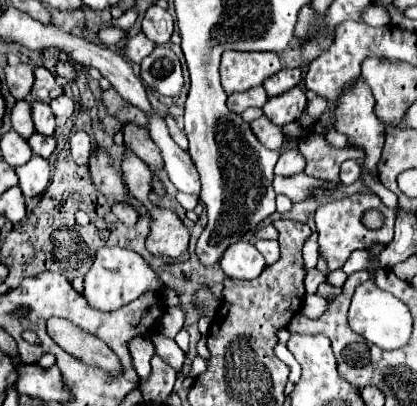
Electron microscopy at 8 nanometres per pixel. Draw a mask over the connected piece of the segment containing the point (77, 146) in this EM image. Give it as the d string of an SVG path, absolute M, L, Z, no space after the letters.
M75 132L69 140L71 156L77 160L77 164L85 164L89 158L89 134L87 132Z

